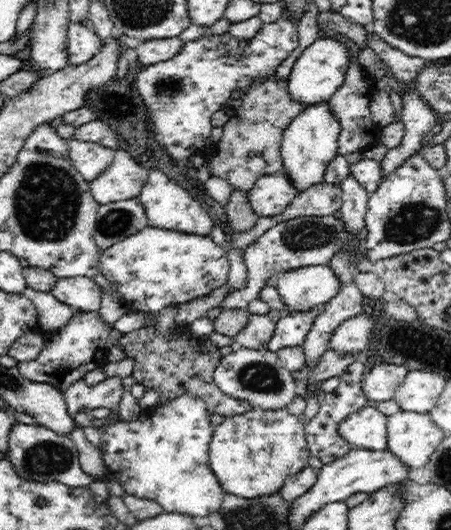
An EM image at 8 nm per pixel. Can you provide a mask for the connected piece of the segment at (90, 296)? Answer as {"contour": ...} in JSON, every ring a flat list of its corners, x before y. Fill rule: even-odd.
{"contour":[[77,276,57,279,50,293,67,306,86,311,98,311,101,306,101,287,93,278]]}

